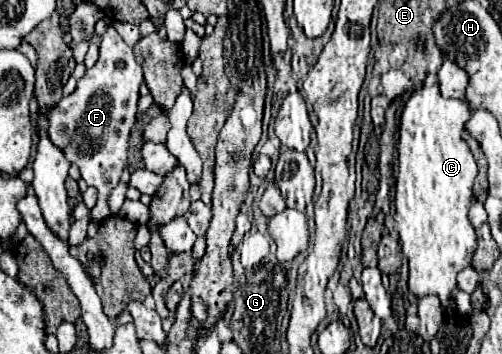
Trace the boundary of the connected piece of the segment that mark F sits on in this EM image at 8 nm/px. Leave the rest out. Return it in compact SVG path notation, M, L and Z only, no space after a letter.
M108 26L100 38L100 58L78 80L76 92L64 96L60 104L50 112L48 136L56 148L62 148L66 160L76 164L88 186L98 190L98 204L90 212L92 220L104 220L108 212L108 194L120 182L120 174L126 166L128 136L136 122L138 88L144 82L142 68L136 62L132 48L120 38L120 34Z

